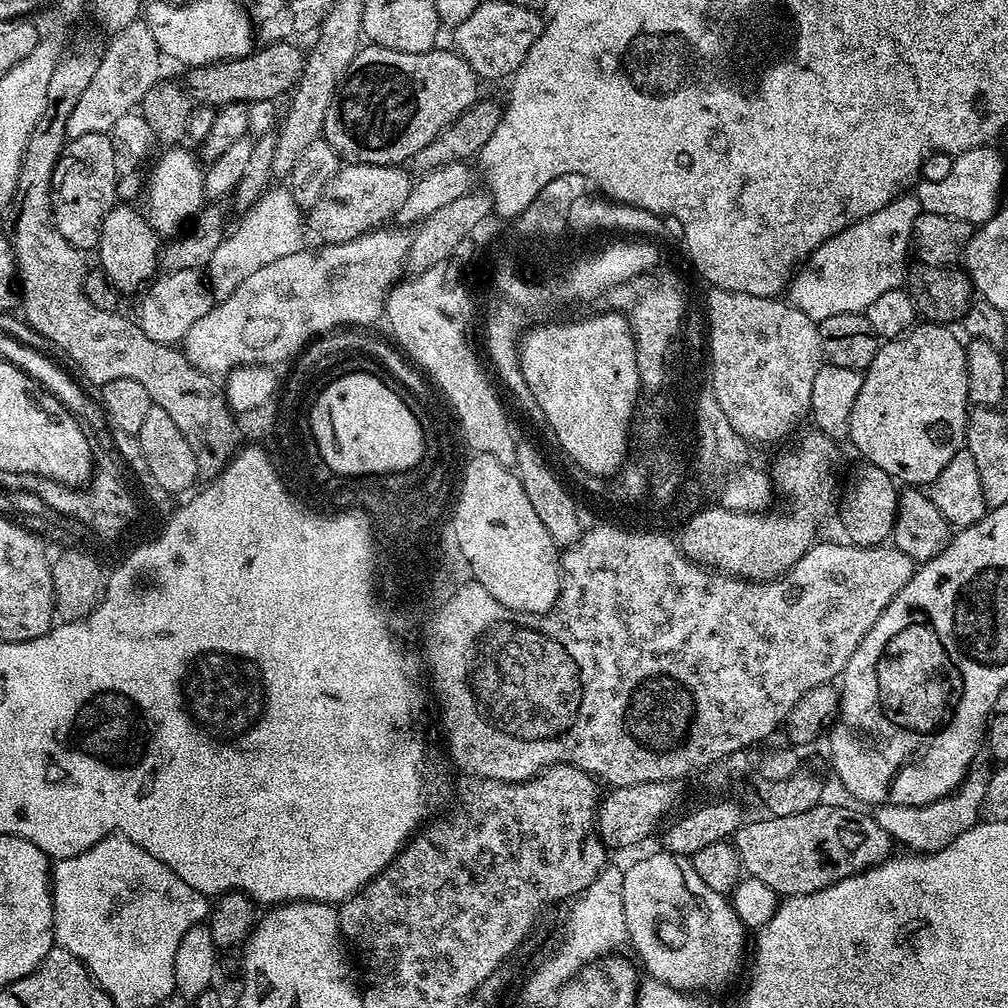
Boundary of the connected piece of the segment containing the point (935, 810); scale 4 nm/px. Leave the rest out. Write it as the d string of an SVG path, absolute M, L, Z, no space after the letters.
M976 762L968 769L960 787L955 788L948 796L922 806L902 806L885 802L874 812L878 826L882 826L882 830L886 830L886 834L890 834L897 845L905 844L908 847L905 849L913 853L940 852L947 844L954 842L954 838L966 834L966 830L981 823L982 798L986 798L989 775L989 769L984 769L980 762Z

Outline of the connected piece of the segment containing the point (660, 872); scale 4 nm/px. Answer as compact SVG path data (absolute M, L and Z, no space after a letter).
M657 850L656 853L653 854L653 856L644 856L641 858L641 860L636 860L633 862L632 865L629 866L629 868L625 867L623 869L624 874L624 881L622 882L622 923L624 925L624 931L626 933L626 940L627 943L630 945L632 943L632 948L634 951L637 952L638 955L640 955L639 963L642 965L644 963L644 968L646 971L648 971L647 975L651 977L651 979L657 980L658 983L664 984L668 988L673 988L676 992L683 992L685 994L716 994L716 991L719 990L719 988L724 988L727 986L728 983L731 982L732 979L735 978L736 975L740 972L740 967L745 967L746 964L746 948L744 952L744 935L746 935L746 929L744 927L744 923L740 921L740 919L737 918L737 916L734 914L734 910L732 909L732 905L730 903L729 897L725 895L723 892L715 892L714 890L710 890L710 886L706 886L706 882L702 882L702 878L698 878L698 874L694 870L694 866L692 865L691 859L686 856L673 856L671 853L663 851L663 850Z

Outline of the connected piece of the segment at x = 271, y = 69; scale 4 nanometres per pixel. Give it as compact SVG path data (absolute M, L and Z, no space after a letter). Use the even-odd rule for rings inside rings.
M269 43L259 50L253 51L247 56L233 58L227 62L217 63L215 66L192 66L187 69L188 80L186 79L186 91L193 101L202 104L211 104L213 108L221 108L223 104L247 104L256 103L259 100L273 100L278 96L291 93L296 87L297 81L304 72L306 52L300 48L295 48L295 43Z

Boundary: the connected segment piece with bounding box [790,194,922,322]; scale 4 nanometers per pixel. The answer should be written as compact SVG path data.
M901 194L882 210L851 224L818 246L790 281L790 303L819 322L834 314L863 313L874 298L886 294L886 290L901 287L906 280L904 263L908 256L910 260L912 227L921 211L916 195Z

